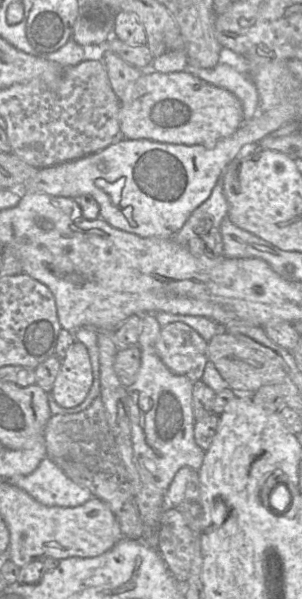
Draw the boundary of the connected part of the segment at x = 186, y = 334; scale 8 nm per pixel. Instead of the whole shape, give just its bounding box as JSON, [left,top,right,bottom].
[155,322,209,382]

